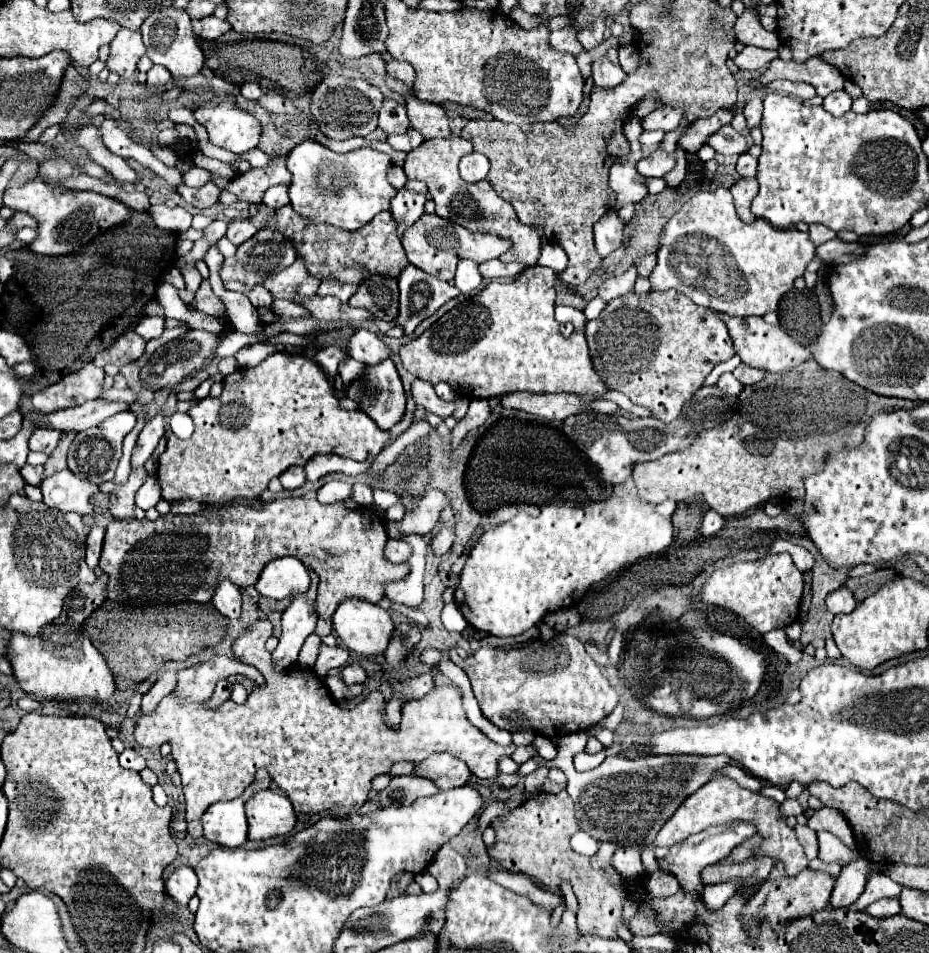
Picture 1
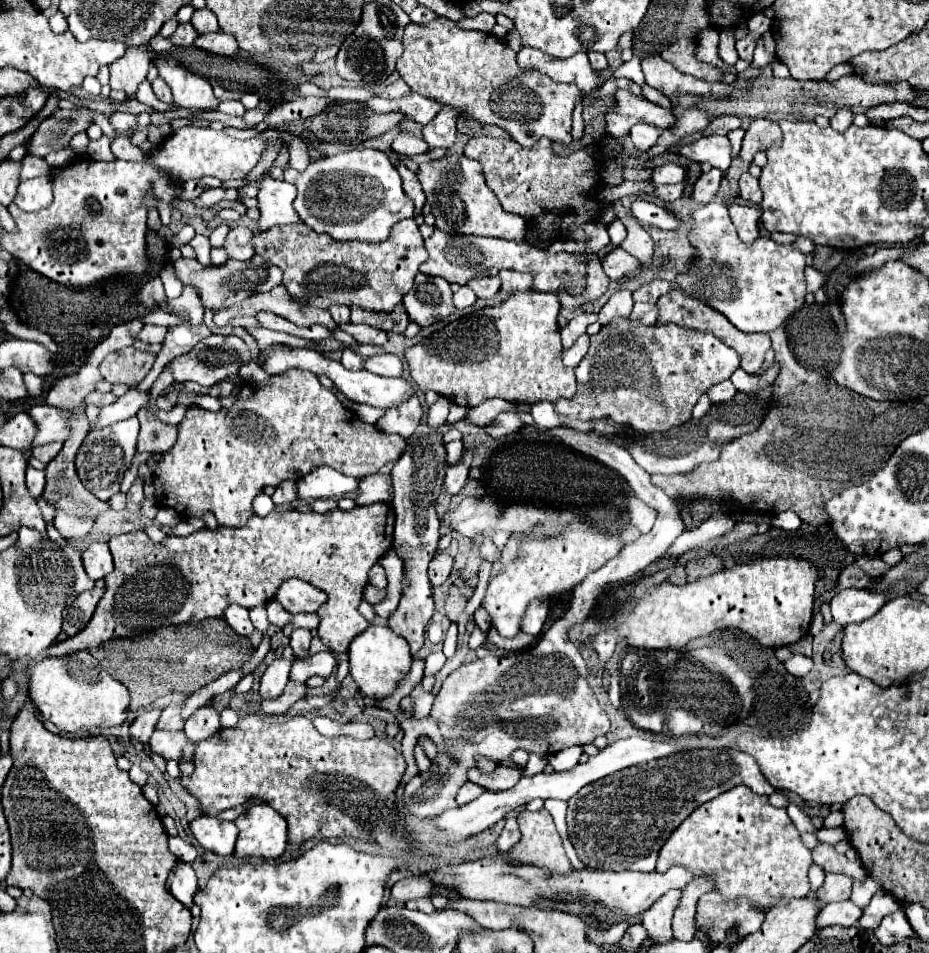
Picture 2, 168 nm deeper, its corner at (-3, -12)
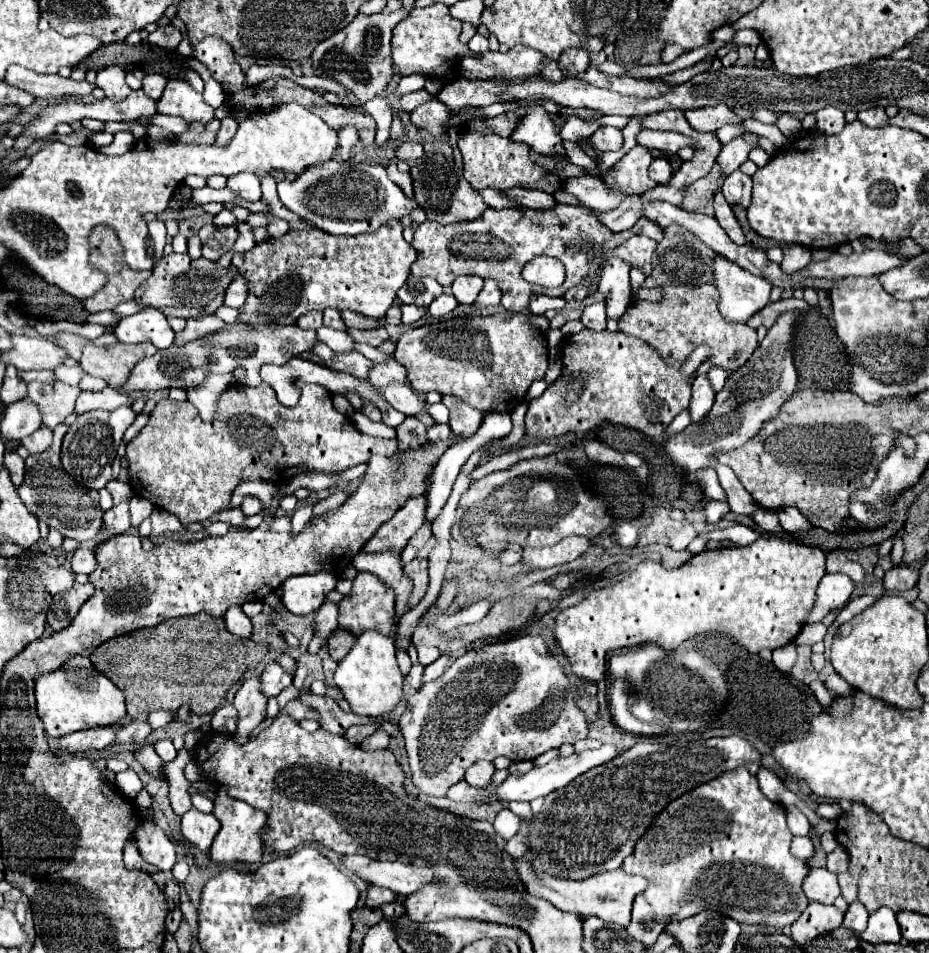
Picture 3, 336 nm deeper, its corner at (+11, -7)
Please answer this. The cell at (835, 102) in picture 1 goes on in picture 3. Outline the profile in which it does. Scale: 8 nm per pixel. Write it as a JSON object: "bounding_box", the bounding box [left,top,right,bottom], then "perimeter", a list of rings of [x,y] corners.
{"bounding_box":[816,105,846,135],"perimeter":[[[832,105],[816,111],[816,121],[818,121],[818,131],[824,133],[824,135],[836,135],[846,125],[844,111],[840,111],[840,109],[832,107]]]}

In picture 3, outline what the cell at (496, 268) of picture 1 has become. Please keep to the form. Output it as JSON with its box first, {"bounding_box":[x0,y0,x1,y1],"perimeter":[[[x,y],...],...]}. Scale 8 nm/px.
{"bounding_box":[452,275,482,305],"perimeter":[[[464,275],[464,277],[456,277],[452,283],[452,293],[458,299],[458,303],[466,303],[472,305],[482,289],[482,279],[474,277],[474,275]]]}

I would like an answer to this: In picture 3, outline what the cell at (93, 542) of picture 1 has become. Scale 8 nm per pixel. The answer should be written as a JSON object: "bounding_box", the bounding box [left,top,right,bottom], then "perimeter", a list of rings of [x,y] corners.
{"bounding_box":[70,547,98,575],"perimeter":[[[90,547],[76,549],[74,555],[70,557],[70,567],[72,567],[74,573],[86,573],[86,575],[90,575],[98,567],[94,551]]]}

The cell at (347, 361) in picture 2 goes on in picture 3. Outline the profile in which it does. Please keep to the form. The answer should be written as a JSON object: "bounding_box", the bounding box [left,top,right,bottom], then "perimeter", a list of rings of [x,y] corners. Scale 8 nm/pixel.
{"bounding_box":[326,351,372,377],"perimeter":[[[348,351],[348,353],[334,353],[334,357],[326,365],[330,369],[344,371],[354,377],[368,377],[368,369],[370,369],[372,361],[356,351]]]}

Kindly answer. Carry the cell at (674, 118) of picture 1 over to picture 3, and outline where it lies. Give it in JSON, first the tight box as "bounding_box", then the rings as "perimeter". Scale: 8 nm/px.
{"bounding_box":[590,127,624,151],"perimeter":[[[600,127],[592,137],[590,137],[590,145],[596,151],[618,151],[624,143],[622,137],[622,129],[618,127]]]}

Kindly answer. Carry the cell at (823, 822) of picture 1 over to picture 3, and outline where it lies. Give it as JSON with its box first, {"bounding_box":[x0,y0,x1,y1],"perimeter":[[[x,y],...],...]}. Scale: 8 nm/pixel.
{"bounding_box":[828,847,848,873],"perimeter":[[[836,847],[830,855],[828,855],[828,871],[832,873],[842,873],[848,869],[848,853],[844,851],[844,847]]]}

